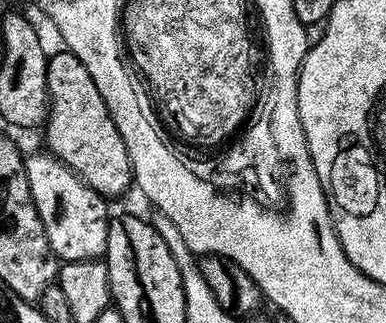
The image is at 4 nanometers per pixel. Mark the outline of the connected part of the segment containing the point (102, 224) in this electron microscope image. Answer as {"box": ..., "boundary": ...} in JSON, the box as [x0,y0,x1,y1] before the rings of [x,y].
{"box":[27,152,110,262],"boundary":[[[51,152],[36,153],[27,158],[28,182],[36,210],[44,224],[50,247],[61,262],[100,259],[108,251],[110,212],[105,198],[80,174]]]}

